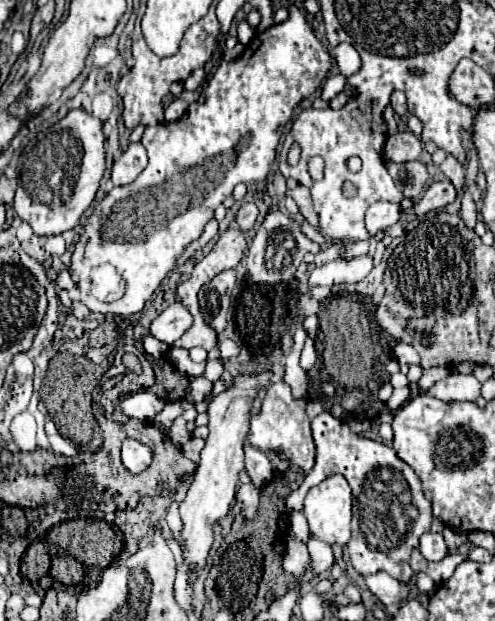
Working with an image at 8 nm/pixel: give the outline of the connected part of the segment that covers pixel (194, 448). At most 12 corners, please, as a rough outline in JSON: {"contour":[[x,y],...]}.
{"contour":[[190,439],[182,447],[184,455],[196,463],[200,457],[204,441]]}

